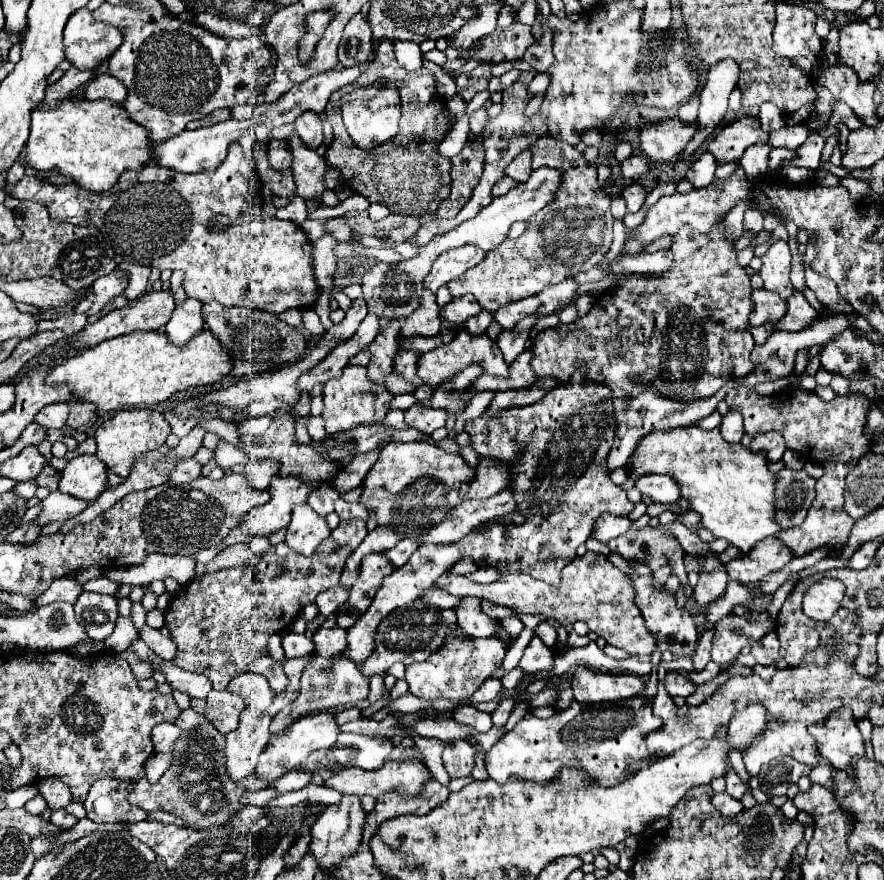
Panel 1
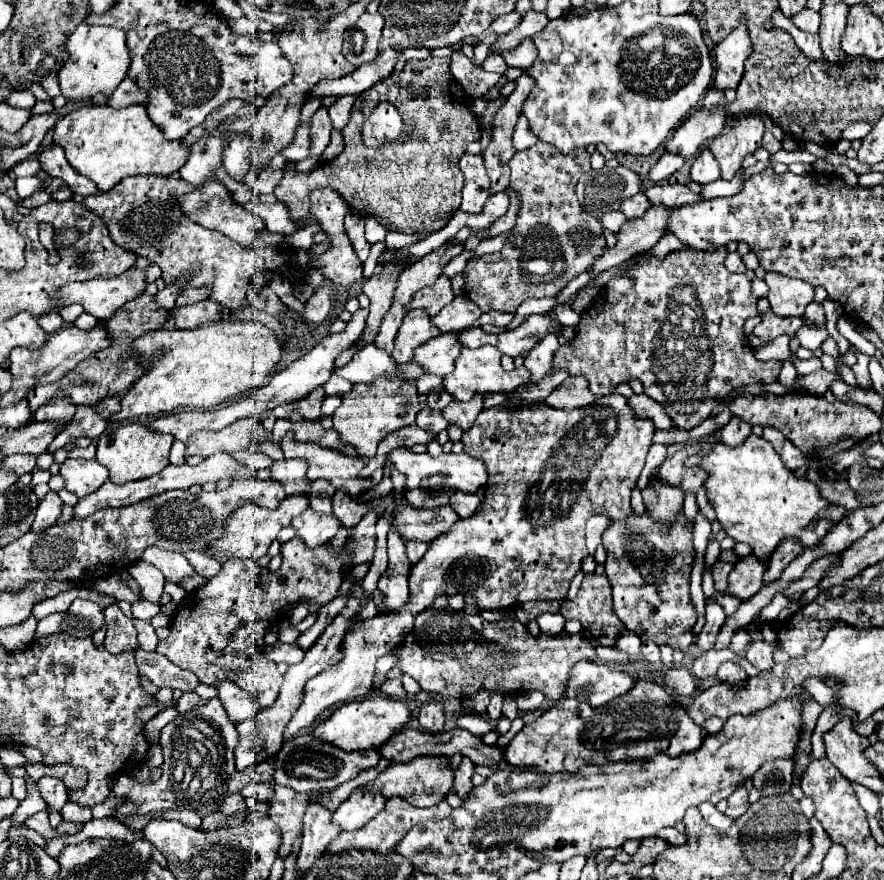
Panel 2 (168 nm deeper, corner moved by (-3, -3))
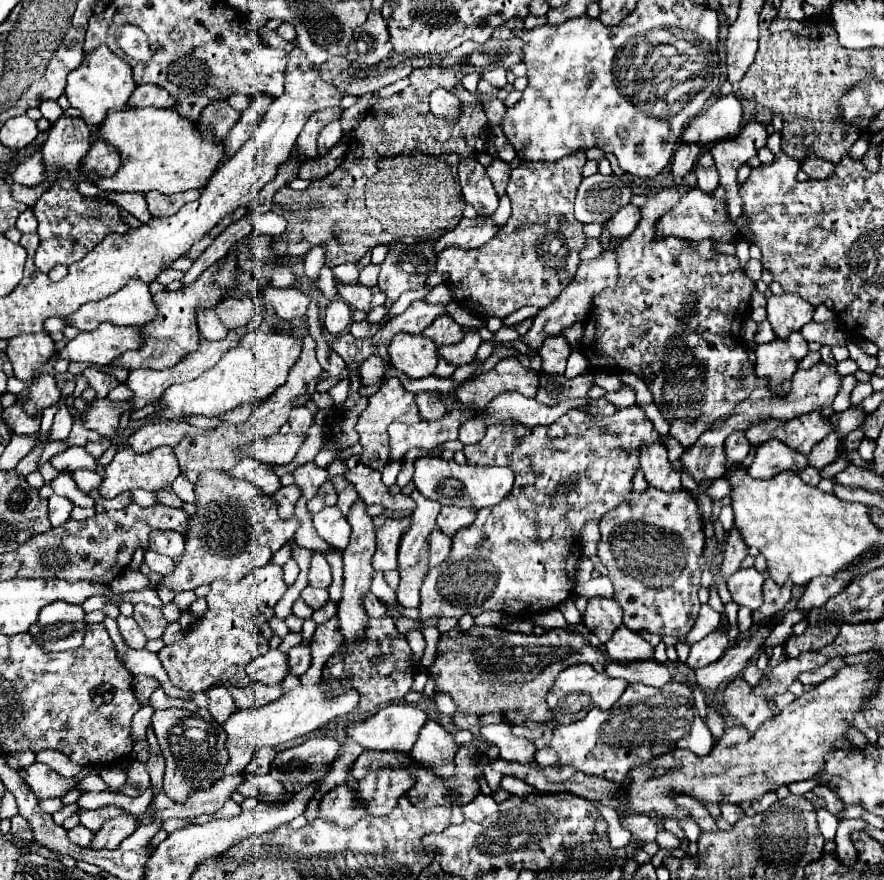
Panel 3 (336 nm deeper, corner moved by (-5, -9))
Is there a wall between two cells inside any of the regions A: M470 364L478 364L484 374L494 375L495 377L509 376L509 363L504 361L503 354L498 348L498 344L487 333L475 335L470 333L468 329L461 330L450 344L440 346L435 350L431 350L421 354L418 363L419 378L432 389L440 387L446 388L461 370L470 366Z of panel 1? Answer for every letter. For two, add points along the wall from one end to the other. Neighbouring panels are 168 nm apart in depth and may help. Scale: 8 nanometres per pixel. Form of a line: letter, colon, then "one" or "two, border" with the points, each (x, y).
A: one

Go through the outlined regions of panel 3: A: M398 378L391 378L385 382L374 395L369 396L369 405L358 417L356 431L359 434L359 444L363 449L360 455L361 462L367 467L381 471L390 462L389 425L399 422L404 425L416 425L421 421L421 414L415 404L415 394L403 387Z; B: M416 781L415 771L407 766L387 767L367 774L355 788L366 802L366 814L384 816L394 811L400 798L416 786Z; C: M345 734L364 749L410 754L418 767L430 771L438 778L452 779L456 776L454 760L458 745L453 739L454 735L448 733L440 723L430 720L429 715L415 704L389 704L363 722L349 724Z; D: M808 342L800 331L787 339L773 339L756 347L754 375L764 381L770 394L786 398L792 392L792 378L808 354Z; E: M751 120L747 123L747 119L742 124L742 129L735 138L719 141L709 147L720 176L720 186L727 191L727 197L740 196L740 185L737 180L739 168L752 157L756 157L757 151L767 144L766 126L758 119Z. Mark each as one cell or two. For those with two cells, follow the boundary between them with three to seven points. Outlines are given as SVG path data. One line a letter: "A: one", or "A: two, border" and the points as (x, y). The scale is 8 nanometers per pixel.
A: one
B: one
C: two, border (429, 720), (420, 728), (410, 753)
D: one
E: one

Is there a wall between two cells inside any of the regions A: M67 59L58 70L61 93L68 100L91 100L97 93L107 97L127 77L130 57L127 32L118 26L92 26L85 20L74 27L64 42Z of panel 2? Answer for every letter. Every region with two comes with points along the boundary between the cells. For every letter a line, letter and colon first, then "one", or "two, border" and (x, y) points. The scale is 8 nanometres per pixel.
A: one

